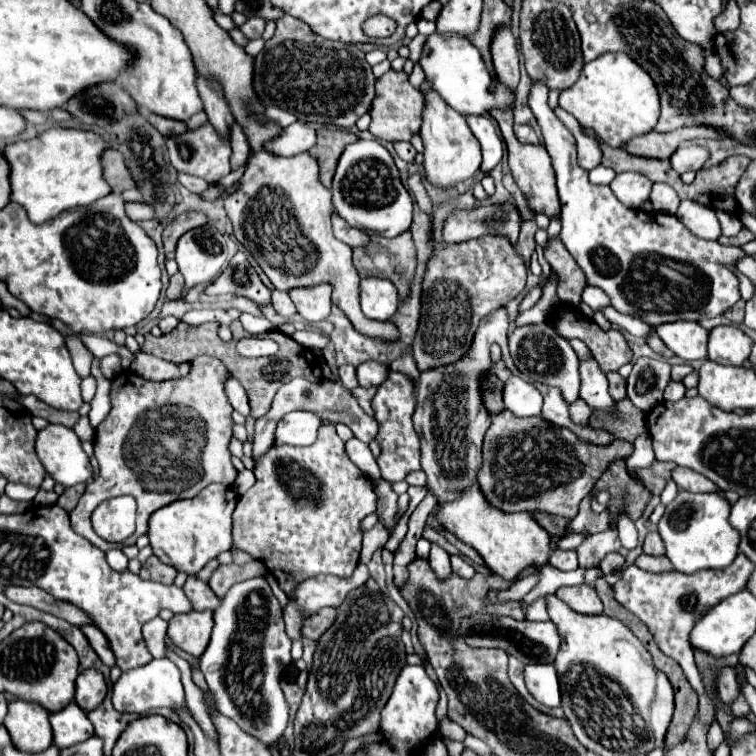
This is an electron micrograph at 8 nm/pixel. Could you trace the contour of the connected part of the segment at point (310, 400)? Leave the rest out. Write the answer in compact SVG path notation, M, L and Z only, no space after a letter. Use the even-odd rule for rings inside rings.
M293 378L291 382L283 384L275 398L273 398L273 406L271 410L263 416L263 418L257 418L257 424L255 424L255 440L253 440L253 458L257 460L257 456L261 456L265 450L269 450L273 446L273 436L275 436L275 428L277 428L277 422L287 414L287 412L293 412L293 410L299 410L299 408L305 408L309 412L315 412L315 414L321 414L321 418L325 422L343 422L345 426L349 426L355 434L355 438L359 438L361 442L369 444L375 434L377 434L377 422L375 418L367 416L361 406L357 404L357 400L351 396L349 390L345 390L343 386L335 384L335 382L329 382L329 380L323 380L323 382L309 382L305 378Z

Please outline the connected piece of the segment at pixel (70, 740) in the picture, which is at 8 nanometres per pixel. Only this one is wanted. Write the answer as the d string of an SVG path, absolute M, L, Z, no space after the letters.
M69 702L63 710L53 712L49 720L53 726L53 744L59 748L85 742L85 738L93 736L93 726L87 714L75 702Z

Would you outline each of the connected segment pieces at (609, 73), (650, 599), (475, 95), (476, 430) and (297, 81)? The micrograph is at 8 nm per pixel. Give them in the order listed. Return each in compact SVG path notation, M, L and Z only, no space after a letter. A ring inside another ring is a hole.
M607 52L585 64L581 78L559 94L559 106L573 114L583 128L597 130L597 138L609 146L647 134L659 118L659 92L653 78L625 52Z
M737 554L733 564L729 564L725 570L699 570L693 574L681 574L681 572L653 574L653 572L641 570L639 566L629 566L623 570L621 580L613 586L615 598L647 624L659 650L663 654L671 656L683 668L691 688L699 694L699 708L701 708L699 716L701 716L701 722L705 728L715 718L713 716L715 706L713 706L711 698L707 696L705 684L701 682L701 676L699 676L699 670L697 670L697 664L693 658L693 650L689 644L689 632L705 616L705 612L711 606L715 606L729 594L743 590L749 576L753 574L753 570L755 570L755 566L753 566L753 562L749 562L749 558L745 558L745 554Z
M431 34L419 64L425 70L425 78L433 82L433 88L441 94L441 98L463 116L483 116L491 110L513 110L503 108L509 104L515 106L515 90L501 84L499 78L491 76L481 52L469 40L457 38L457 34L453 34L453 38Z
M501 306L481 320L473 346L461 362L447 366L445 370L427 370L419 378L417 410L413 422L421 438L421 466L423 472L427 474L427 490L433 492L437 504L457 500L465 488L477 482L477 472L481 470L481 446L483 436L491 424L491 418L485 406L481 406L479 382L481 374L489 370L487 364L489 346L497 342L503 350L505 366L513 374L521 375L507 350L507 330L509 330L509 316L505 306Z
M283 16L277 20L277 30L271 40L265 42L265 48L255 56L253 62L253 88L259 102L277 102L279 106L291 110L303 122L315 122L323 126L339 126L339 128L353 128L355 122L369 110L371 100L375 96L373 90L375 76L371 66L365 60L365 52L359 50L355 44L343 44L325 40L309 30L305 22Z

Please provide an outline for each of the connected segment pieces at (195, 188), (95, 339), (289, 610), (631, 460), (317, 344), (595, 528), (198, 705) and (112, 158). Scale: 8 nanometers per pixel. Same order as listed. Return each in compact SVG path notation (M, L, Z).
M183 172L177 174L177 180L191 192L201 192L201 190L205 190L205 186L209 186L205 180L201 180L197 176L191 176L191 174L183 174Z
M77 334L83 342L83 346L97 358L109 356L109 354L119 354L129 360L133 360L133 354L125 346L117 346L113 340L107 340L105 336L93 336L93 334Z
M359 564L351 578L319 574L301 582L301 586L297 586L297 598L289 602L289 606L283 612L289 638L297 638L297 640L301 638L301 622L305 620L303 612L315 614L325 606L337 608L344 602L349 592L363 586L367 578L369 578L367 566Z
M642 434L633 443L633 454L626 460L627 471L630 477L639 482L634 476L637 467L650 466L655 460L652 440L649 434Z
M301 330L301 332L295 332L293 338L297 342L301 342L303 346L307 348L315 348L315 350L323 350L327 344L329 344L329 338L325 334L319 334L319 332L309 332L309 330Z
M589 496L581 502L579 514L575 516L575 520L571 520L571 530L575 532L587 532L587 534L595 534L595 532L603 532L609 526L609 514L595 514L589 506Z
M171 650L167 652L169 654L169 660L173 660L179 670L181 670L181 676L183 676L183 686L185 686L185 694L187 694L187 706L195 718L195 722L201 726L203 734L209 738L209 740L217 740L217 730L215 730L215 724L213 720L207 716L207 710L203 706L203 696L201 696L201 690L193 684L191 680L191 670L189 670L189 664L185 660L181 660L177 654L173 654Z
M107 150L103 154L103 166L105 166L105 180L111 184L113 192L125 192L131 188L137 188L137 182L131 178L129 168L125 166L125 158L117 150Z

